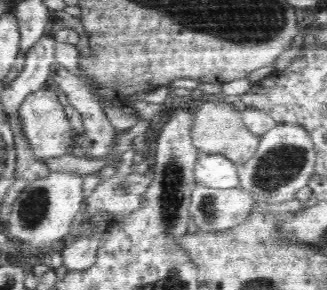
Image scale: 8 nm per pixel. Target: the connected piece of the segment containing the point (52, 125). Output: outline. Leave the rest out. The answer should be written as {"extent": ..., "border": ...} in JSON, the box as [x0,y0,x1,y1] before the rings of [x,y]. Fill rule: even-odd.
{"extent":[18,89,74,163],"border":[[[50,89],[38,90],[31,93],[19,105],[18,114],[23,126],[25,137],[29,145],[33,148],[33,157],[37,161],[44,163],[54,157],[62,157],[73,151],[74,141],[72,140],[72,131],[68,117],[64,111],[64,105],[58,100],[58,91]]]}

